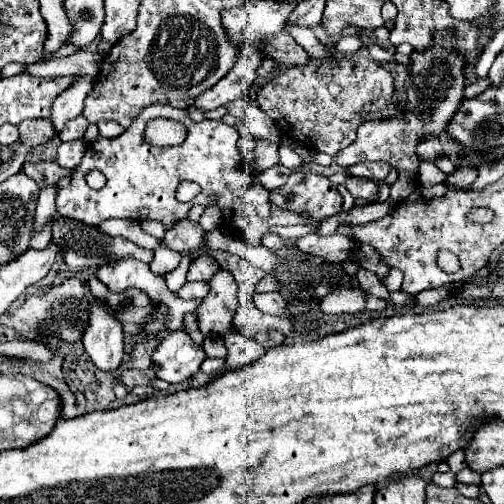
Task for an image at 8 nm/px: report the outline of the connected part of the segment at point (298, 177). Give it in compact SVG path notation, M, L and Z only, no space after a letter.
M295 169L281 189L271 191L269 199L281 209L307 215L313 221L337 215L343 205L341 193L327 177L307 173L305 169Z

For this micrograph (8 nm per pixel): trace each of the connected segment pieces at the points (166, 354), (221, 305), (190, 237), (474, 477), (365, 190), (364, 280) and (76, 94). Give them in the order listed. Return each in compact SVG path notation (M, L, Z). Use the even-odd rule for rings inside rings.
M185 331L169 333L153 351L151 361L155 365L155 375L165 377L169 383L185 381L199 371L205 359L203 347L195 345Z
M219 269L209 279L211 291L203 299L199 313L199 329L203 335L217 335L221 337L227 329L233 327L233 317L239 307L237 299L237 281L233 273Z
M181 221L177 223L171 231L165 233L163 241L173 249L173 251L191 251L191 249L197 249L201 245L205 245L205 239L203 239L203 227L199 223L193 223L193 221Z
M465 467L463 471L457 473L457 481L459 481L459 483L467 483L467 485L479 485L479 483L481 483L481 473Z
M357 181L357 183L349 183L347 185L349 193L353 197L361 197L361 199L377 199L377 185L373 181Z
M360 268L356 273L358 279L359 288L365 291L367 295L373 295L373 297L381 297L381 299L389 299L389 291L387 287L373 275L373 273L364 268Z
M89 75L77 77L73 85L69 85L61 95L57 95L57 99L53 101L53 107L51 107L51 119L53 119L57 131L65 125L67 119L81 115L83 101L91 93L93 85L95 85L95 79L91 79Z

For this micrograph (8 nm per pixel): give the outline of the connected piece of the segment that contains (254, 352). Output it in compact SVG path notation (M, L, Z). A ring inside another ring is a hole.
M239 331L225 335L223 341L225 341L225 347L229 351L227 361L225 361L225 365L229 369L245 367L245 365L257 361L265 353L263 345L259 345L253 337L247 337L247 335L239 333Z

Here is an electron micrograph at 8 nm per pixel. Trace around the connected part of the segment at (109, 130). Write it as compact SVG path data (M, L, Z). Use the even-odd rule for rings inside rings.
M99 121L97 127L99 127L99 135L107 137L107 139L113 139L113 137L117 137L117 135L121 135L125 131L121 125L117 125L113 121Z

